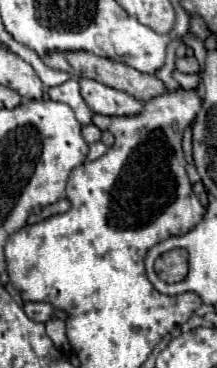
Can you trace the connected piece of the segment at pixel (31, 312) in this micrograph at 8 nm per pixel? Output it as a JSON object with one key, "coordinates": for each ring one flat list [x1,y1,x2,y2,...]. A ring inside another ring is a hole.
{"coordinates":[[26,302,24,312,28,318,32,318,36,322,46,322,52,316,54,308,50,304,44,304,44,302]]}

